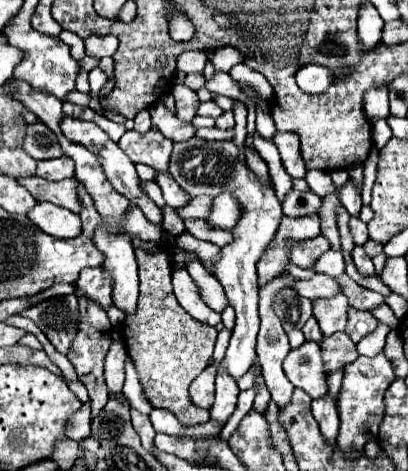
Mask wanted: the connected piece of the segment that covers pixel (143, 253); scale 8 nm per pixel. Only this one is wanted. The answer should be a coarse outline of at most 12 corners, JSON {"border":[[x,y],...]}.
{"border":[[135,247],[137,311],[121,325],[145,397],[209,421],[189,385],[217,329],[175,299],[171,253]]}

